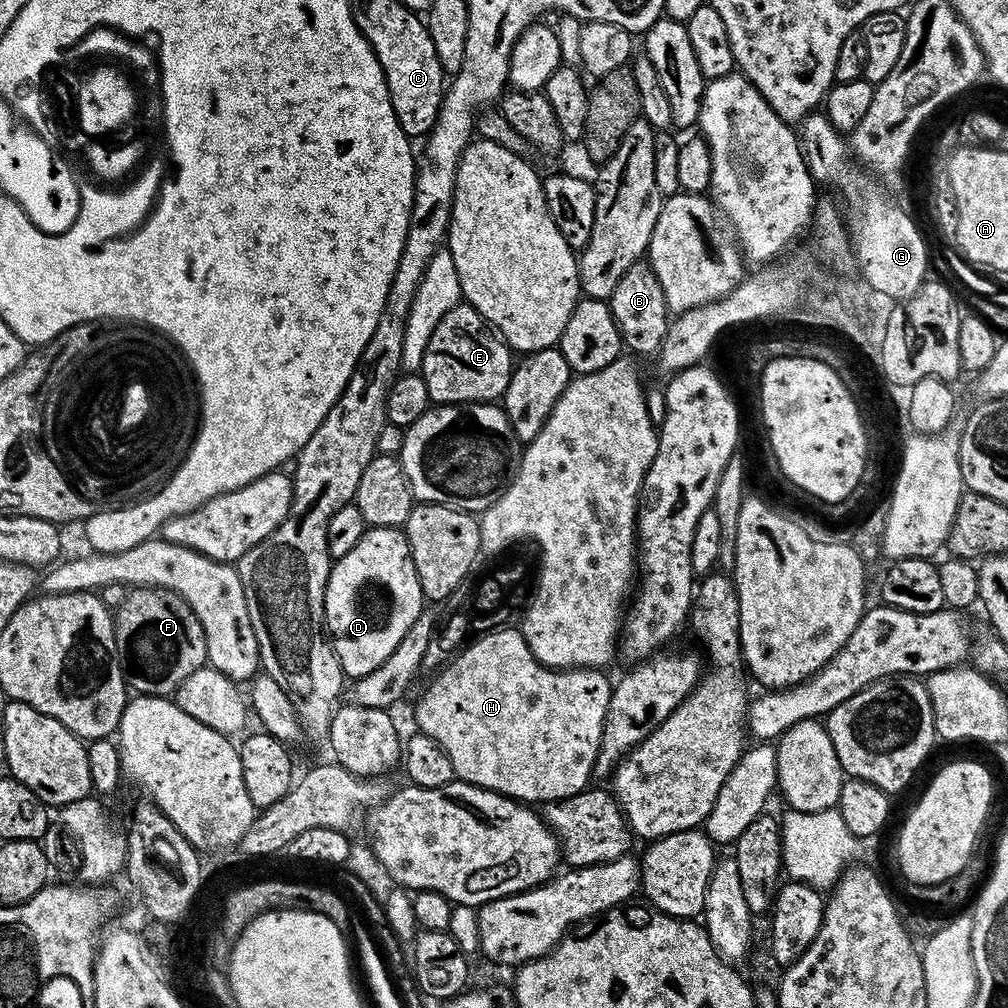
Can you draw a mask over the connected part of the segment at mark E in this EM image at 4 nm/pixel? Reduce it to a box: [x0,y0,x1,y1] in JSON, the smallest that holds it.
[420,304,516,407]

